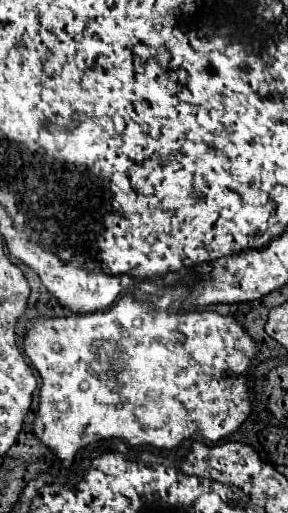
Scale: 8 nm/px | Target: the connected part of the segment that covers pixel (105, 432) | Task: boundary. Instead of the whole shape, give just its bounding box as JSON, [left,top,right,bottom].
[23,287,259,469]

